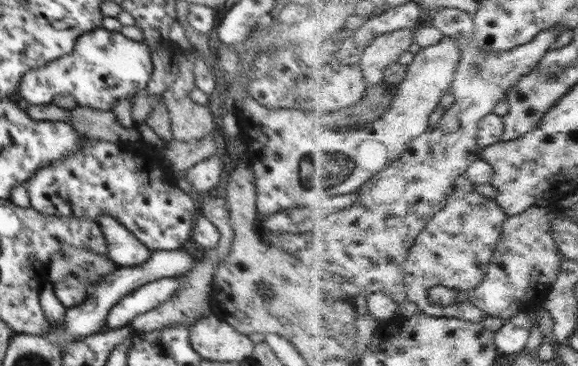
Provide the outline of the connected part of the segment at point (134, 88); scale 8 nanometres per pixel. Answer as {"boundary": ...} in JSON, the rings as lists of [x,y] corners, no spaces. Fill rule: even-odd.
{"boundary":[[[98,27],[80,35],[71,55],[28,70],[20,80],[16,95],[29,105],[52,104],[54,97],[68,95],[74,97],[78,106],[112,110],[120,99],[144,94],[153,72],[151,51],[145,44],[144,41],[132,41],[120,32]]]}

